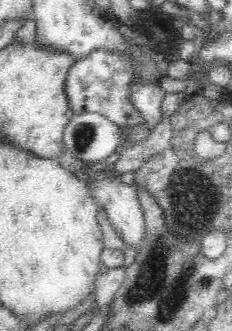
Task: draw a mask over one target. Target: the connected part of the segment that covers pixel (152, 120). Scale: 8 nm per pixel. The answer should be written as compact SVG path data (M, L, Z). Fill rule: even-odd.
M155 82L132 86L132 104L142 113L144 125L154 128L163 120L160 106L165 94L165 91Z

